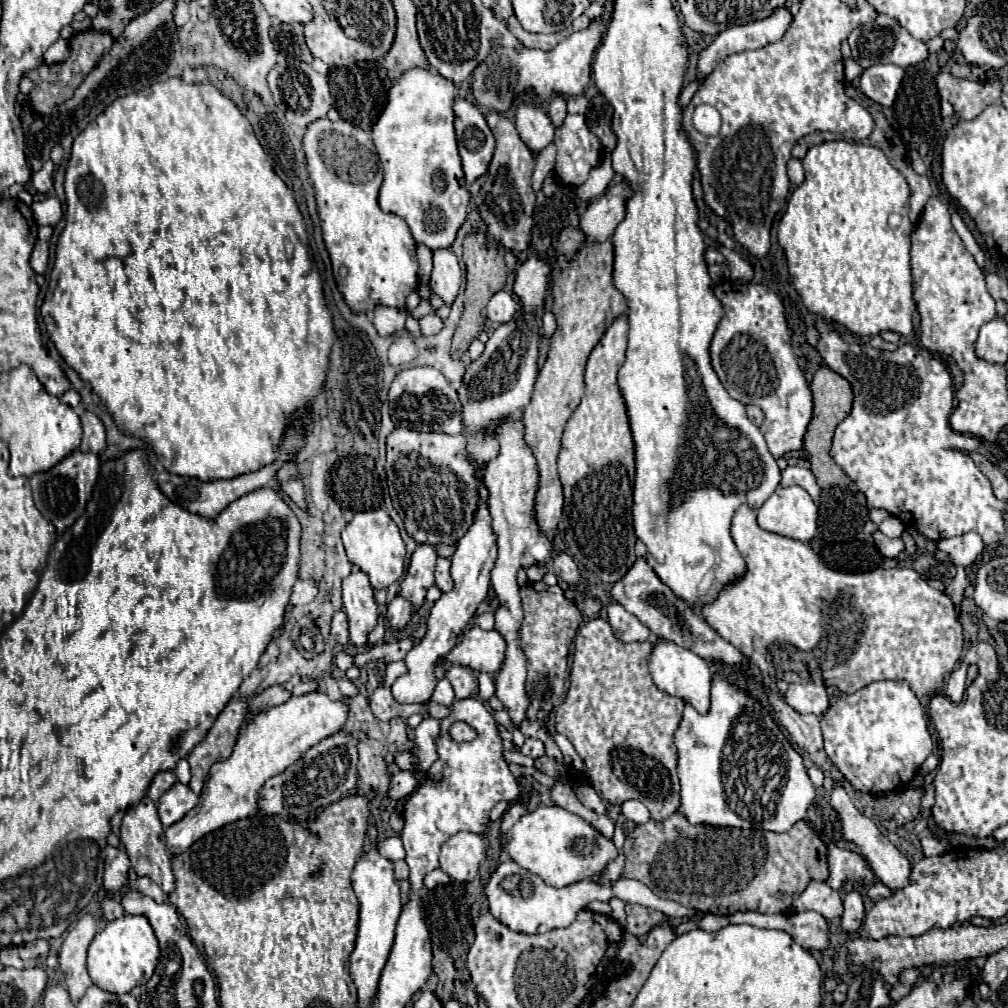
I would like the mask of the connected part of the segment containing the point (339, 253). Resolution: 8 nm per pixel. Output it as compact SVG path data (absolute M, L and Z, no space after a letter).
M329 118L309 124L303 136L303 150L307 156L307 172L315 186L315 200L323 228L323 240L333 262L333 276L353 312L373 312L381 302L385 306L403 308L405 298L417 290L417 256L409 226L397 214L387 214L377 204L377 194L383 182L383 168L369 132L345 122L331 122Z

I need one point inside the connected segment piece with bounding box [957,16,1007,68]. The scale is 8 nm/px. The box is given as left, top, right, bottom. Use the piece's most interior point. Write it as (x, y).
(975, 51)

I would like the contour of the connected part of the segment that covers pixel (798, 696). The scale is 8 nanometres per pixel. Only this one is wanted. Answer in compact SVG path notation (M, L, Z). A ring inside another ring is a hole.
M789 684L785 702L799 714L821 716L829 708L829 696L823 684Z

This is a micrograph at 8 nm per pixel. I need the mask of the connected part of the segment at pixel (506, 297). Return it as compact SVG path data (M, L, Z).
M501 290L497 292L489 304L487 304L487 318L493 322L493 324L503 324L503 322L509 322L517 312L517 300L513 294Z

